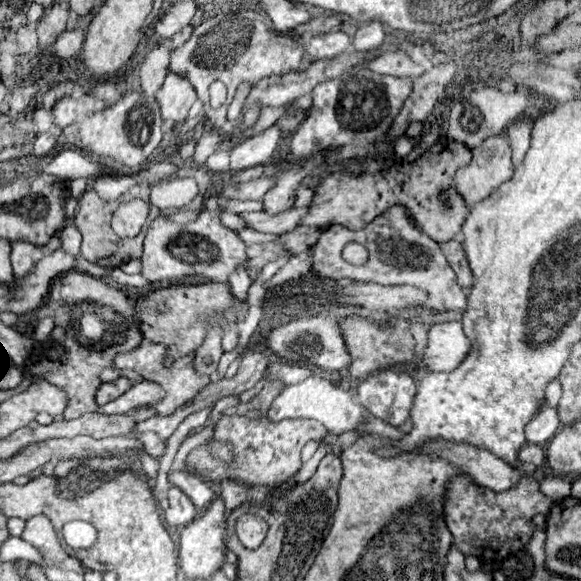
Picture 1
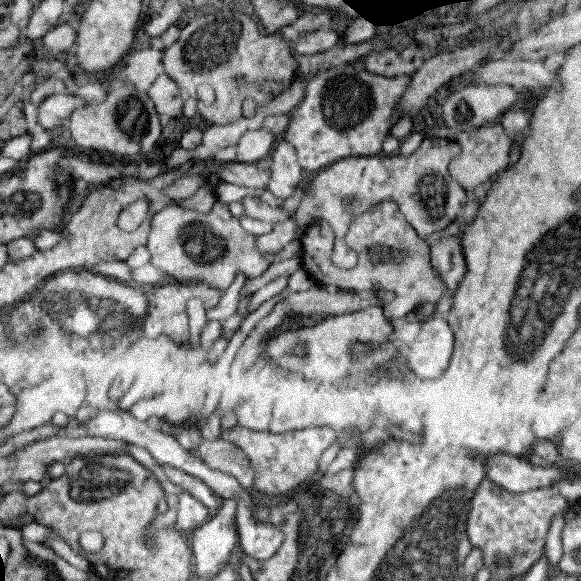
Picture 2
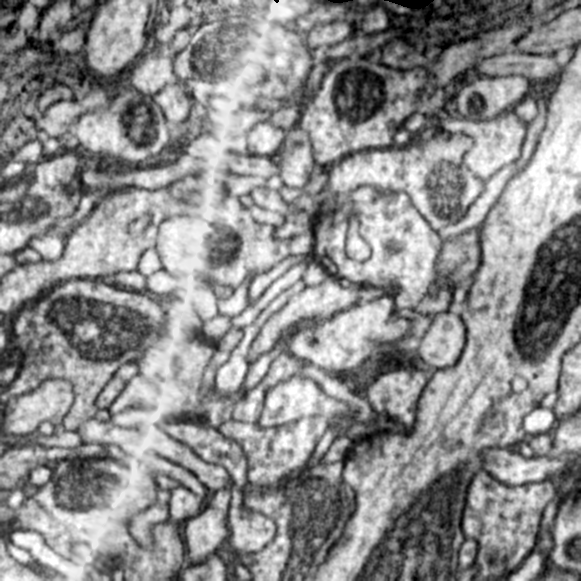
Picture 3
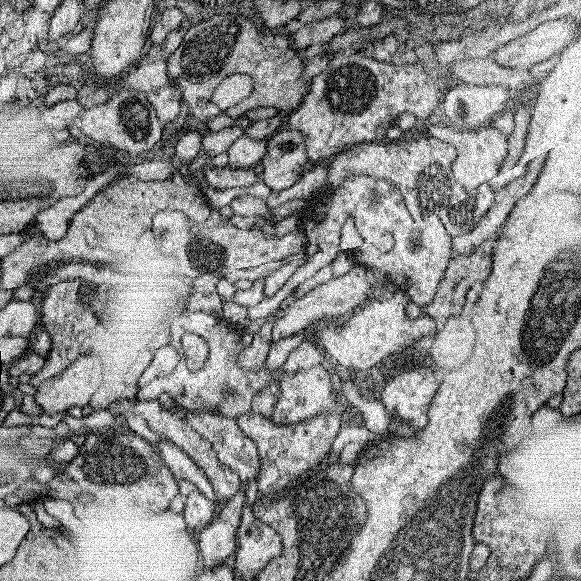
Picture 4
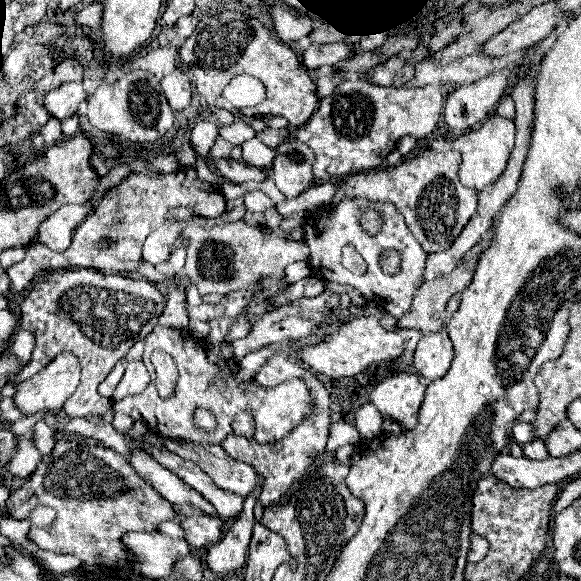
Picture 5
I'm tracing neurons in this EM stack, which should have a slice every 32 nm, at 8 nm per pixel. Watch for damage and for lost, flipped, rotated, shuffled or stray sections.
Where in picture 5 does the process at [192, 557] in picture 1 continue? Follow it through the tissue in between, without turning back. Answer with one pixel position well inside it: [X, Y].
[230, 554]

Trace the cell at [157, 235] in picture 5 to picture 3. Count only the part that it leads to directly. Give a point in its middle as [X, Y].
[150, 264]

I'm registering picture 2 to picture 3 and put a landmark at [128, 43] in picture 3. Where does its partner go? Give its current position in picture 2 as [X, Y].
[120, 35]

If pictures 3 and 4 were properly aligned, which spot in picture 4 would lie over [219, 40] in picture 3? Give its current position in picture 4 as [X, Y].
[206, 41]

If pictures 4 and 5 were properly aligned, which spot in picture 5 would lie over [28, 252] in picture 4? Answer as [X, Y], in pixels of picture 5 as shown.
[33, 263]

